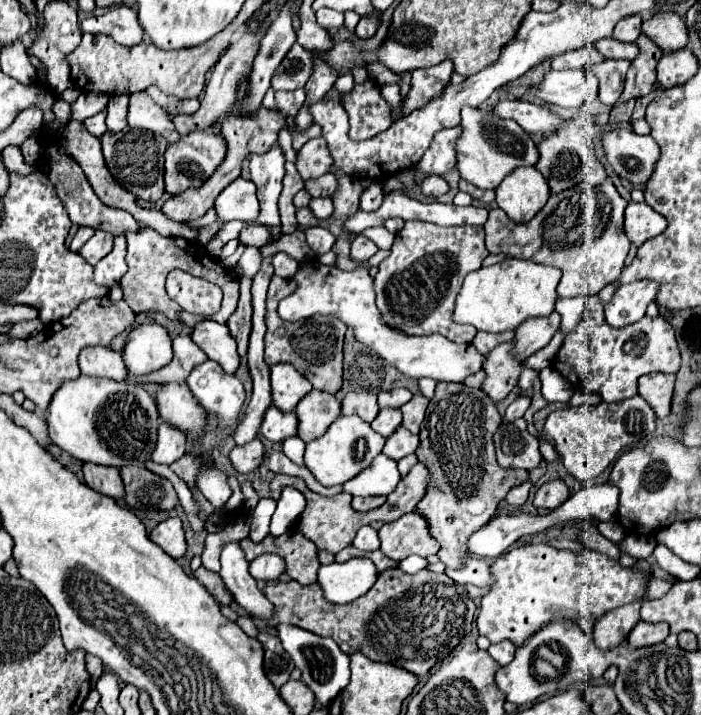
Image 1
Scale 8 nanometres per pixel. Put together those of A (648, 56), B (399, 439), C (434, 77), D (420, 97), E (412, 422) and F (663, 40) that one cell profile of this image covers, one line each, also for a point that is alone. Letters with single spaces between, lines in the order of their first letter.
A
B
C D
E
F

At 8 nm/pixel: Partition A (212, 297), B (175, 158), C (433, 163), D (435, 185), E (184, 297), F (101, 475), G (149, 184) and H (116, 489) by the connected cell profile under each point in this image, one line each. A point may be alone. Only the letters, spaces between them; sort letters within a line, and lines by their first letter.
A E
B
C
D
F H
G

